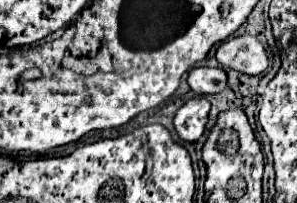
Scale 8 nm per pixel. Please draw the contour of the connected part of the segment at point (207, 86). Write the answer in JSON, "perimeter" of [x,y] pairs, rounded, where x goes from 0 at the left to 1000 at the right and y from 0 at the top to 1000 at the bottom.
{"perimeter":[[[653,330],[640,340],[633,419],[667,468],[734,458],[761,429],[761,350],[747,330]]]}

